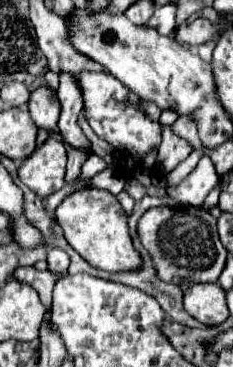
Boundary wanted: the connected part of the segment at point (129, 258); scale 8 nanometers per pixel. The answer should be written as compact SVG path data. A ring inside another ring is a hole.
M85 188L69 194L55 210L55 220L63 228L65 240L87 260L91 266L107 270L107 272L121 272L121 270L135 270L139 268L139 254L131 244L131 236L127 230L127 214L117 202L117 198L99 188Z

